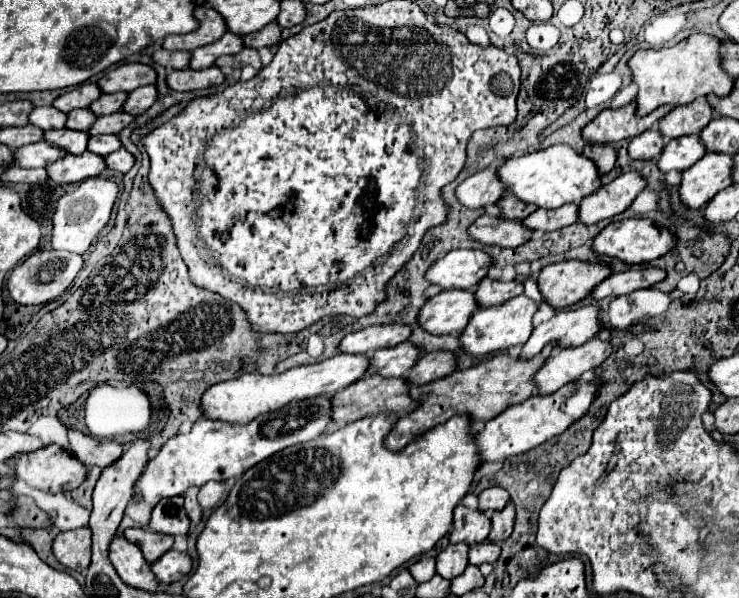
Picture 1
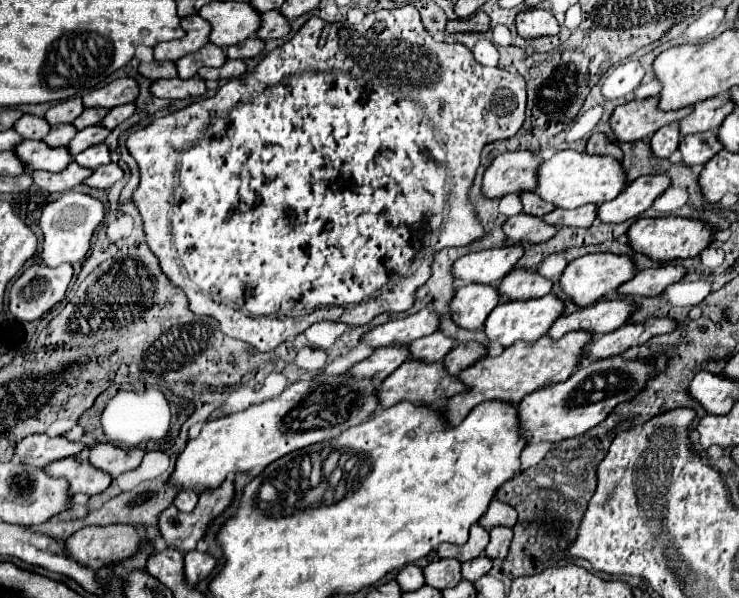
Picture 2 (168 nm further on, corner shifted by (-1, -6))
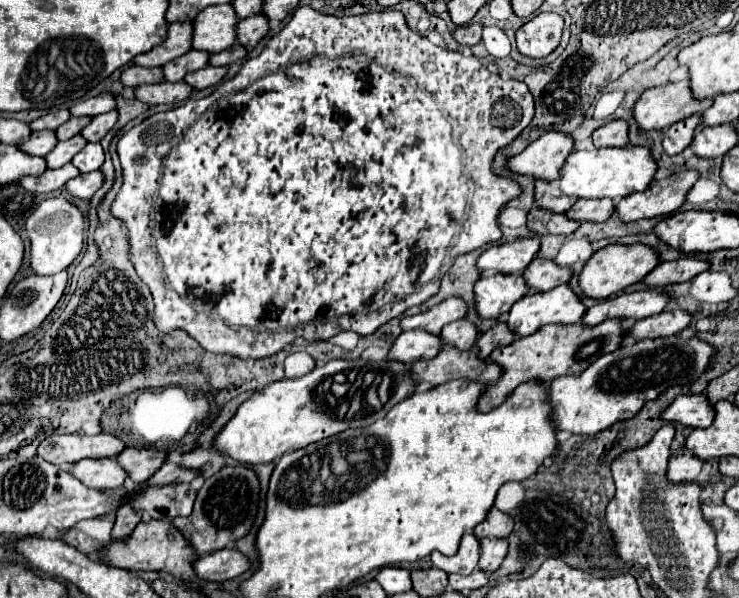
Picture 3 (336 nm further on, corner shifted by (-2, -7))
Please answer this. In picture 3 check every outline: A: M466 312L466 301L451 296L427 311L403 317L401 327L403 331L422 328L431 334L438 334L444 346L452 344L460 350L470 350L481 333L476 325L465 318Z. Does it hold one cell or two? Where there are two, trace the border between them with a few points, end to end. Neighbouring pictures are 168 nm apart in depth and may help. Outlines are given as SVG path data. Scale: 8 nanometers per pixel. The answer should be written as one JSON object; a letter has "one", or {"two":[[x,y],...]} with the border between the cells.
{"A":{"two":[[464,318],[455,319],[448,323],[439,334]]}}

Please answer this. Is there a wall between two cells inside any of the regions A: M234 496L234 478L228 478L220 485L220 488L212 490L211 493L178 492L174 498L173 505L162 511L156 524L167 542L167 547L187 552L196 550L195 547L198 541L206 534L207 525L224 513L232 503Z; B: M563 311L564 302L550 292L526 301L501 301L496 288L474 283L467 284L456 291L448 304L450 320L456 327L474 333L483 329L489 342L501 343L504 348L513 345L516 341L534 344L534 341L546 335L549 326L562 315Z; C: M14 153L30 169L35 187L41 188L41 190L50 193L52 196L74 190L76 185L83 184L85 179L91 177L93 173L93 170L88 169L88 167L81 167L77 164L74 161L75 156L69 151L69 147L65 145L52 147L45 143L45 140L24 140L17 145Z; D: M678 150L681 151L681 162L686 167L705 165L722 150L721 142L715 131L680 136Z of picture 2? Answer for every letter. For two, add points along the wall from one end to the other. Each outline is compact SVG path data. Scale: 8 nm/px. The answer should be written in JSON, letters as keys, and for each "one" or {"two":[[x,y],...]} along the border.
{"A":{"two":[[198,494],[197,502],[191,511],[182,511],[176,508],[174,504]]},"B":{"two":[[501,301],[485,317],[483,328]]},"C":{"two":[[73,159],[66,167],[58,171],[37,168],[31,172]]},"D":"one"}

